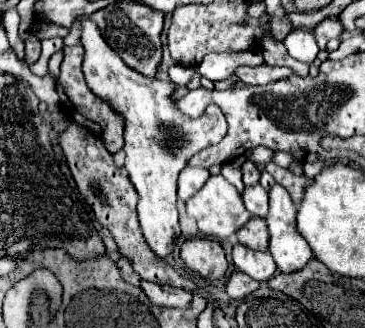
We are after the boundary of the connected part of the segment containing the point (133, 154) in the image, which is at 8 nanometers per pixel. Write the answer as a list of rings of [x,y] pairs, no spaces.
[[[90,19],[82,21],[80,43],[86,51],[82,71],[88,87],[98,97],[106,99],[126,119],[124,169],[128,171],[128,177],[140,199],[138,215],[140,215],[143,237],[150,245],[150,249],[164,259],[174,251],[176,241],[180,237],[178,209],[176,209],[178,175],[194,153],[218,144],[224,138],[228,129],[226,117],[218,109],[218,105],[210,105],[200,119],[190,121],[188,117],[182,117],[182,113],[178,113],[170,97],[174,83],[148,79],[142,77],[140,73],[134,73],[134,69],[126,67],[126,63],[104,41],[100,29]]]

